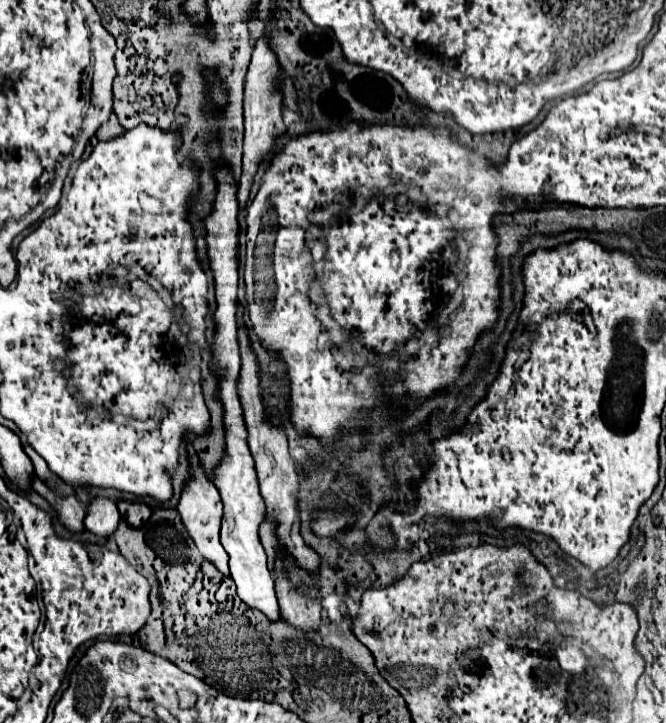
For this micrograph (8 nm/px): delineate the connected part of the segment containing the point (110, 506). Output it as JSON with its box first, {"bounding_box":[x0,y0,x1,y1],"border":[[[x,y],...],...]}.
{"bounding_box":[85,498,121,540],"border":[[[95,498],[89,504],[85,526],[95,536],[107,540],[109,536],[115,534],[115,530],[119,528],[119,522],[121,522],[121,514],[119,514],[115,502],[111,502],[107,498]]]}

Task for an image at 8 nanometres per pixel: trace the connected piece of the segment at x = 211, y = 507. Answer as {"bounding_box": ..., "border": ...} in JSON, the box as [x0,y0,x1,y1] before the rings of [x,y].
{"bounding_box":[177,448,229,578],"border":[[[187,448],[187,450],[189,450],[189,456],[191,456],[191,480],[187,482],[187,486],[185,486],[183,494],[181,494],[177,512],[181,514],[183,526],[189,532],[189,536],[193,538],[193,542],[195,542],[197,550],[201,552],[201,556],[205,560],[209,560],[223,576],[229,578],[229,564],[227,564],[229,558],[227,558],[227,552],[223,550],[221,540],[219,540],[219,528],[221,528],[221,520],[223,520],[221,496],[219,496],[217,488],[211,486],[211,482],[207,482],[207,478],[203,478],[203,470],[197,464],[193,448]]]}

